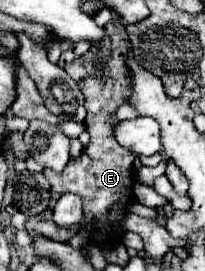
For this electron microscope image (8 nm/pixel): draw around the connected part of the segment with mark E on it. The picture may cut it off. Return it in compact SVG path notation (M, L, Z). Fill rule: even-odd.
M120 17L110 21L104 29L106 29L104 43L98 43L86 55L82 55L80 59L76 59L64 67L64 71L80 85L80 89L86 97L88 115L86 115L84 123L86 123L86 129L90 133L90 143L84 147L84 151L76 159L68 161L66 169L60 175L52 169L42 171L46 175L46 179L50 181L50 207L40 217L30 217L26 221L26 229L30 233L40 233L40 235L44 235L48 239L56 239L56 241L62 241L62 237L74 237L74 235L84 231L84 233L88 233L88 237L94 245L116 247L116 245L120 245L122 239L112 235L112 223L106 217L110 215L110 209L114 205L126 205L130 201L130 193L134 187L132 153L126 151L124 147L120 147L114 139L114 133L112 133L114 125L118 123L116 107L126 103L126 95L130 93L128 67L124 63L126 53L130 51L130 41L128 41L124 25L120 23ZM96 49L104 49L104 59L100 61L100 79L94 77L94 73L92 73L98 69L98 61L92 61L88 57L88 55L96 53ZM64 193L76 193L82 199L82 207L84 207L84 219L76 225L70 225L70 227L60 227L52 221L52 207L56 205L56 201Z

